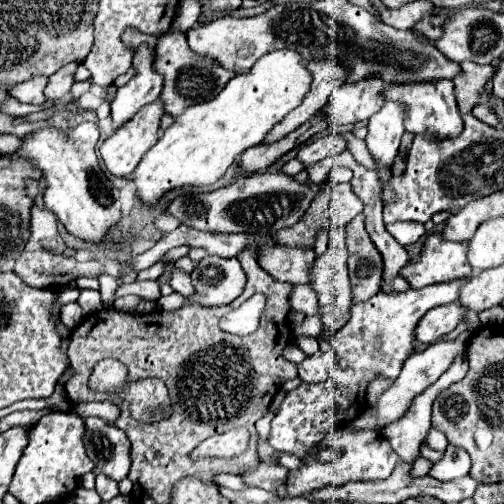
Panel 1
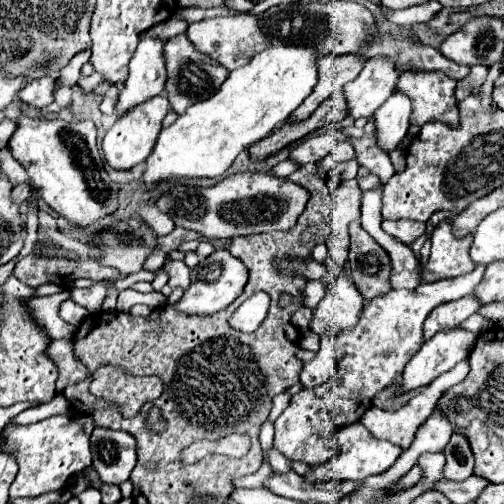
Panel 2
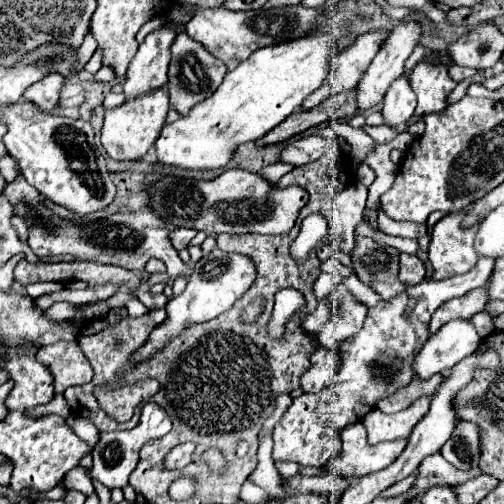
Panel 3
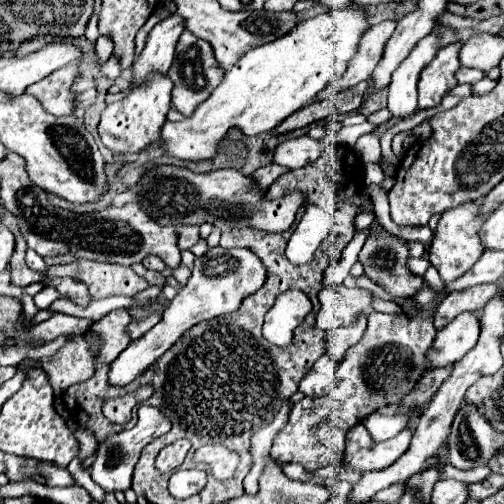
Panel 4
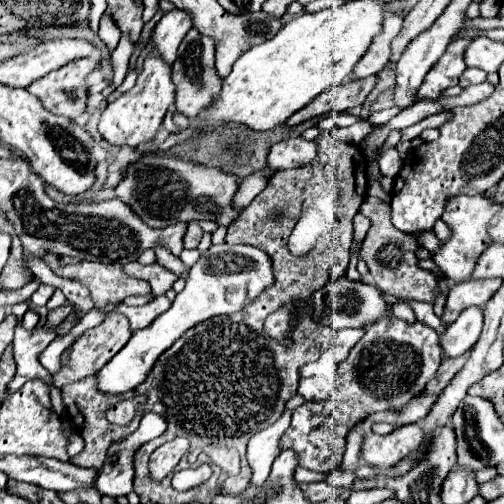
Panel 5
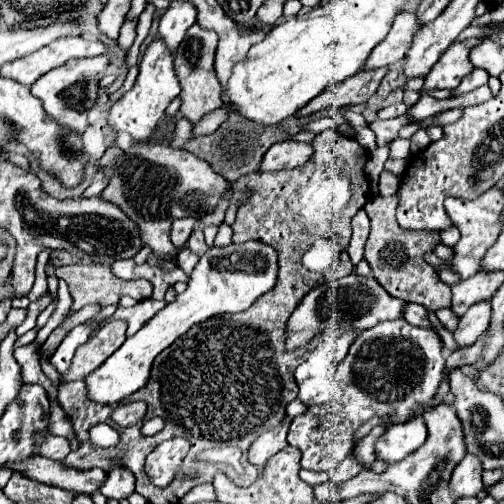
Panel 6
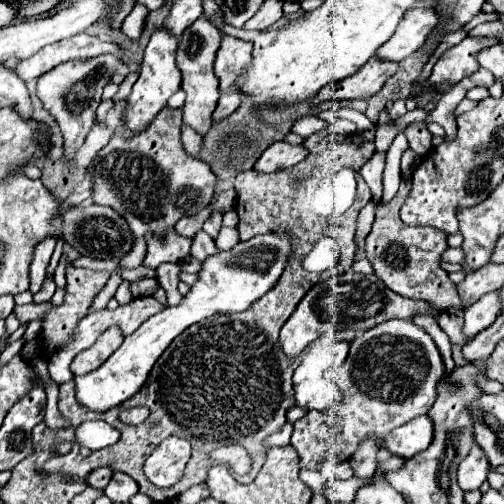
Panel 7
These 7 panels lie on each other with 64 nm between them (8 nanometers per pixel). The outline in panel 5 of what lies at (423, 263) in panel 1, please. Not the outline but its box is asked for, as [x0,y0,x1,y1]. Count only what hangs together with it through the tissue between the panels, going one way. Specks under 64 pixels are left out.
[434,194,500,282]

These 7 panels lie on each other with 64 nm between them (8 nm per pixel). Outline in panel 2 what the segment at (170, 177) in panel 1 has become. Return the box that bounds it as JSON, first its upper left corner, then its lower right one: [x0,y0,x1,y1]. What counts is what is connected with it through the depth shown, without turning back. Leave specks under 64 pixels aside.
[142,46,320,188]

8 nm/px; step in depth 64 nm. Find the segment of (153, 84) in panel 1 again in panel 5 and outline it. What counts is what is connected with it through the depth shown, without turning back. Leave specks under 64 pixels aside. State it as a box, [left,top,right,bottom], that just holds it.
[152,8,192,64]

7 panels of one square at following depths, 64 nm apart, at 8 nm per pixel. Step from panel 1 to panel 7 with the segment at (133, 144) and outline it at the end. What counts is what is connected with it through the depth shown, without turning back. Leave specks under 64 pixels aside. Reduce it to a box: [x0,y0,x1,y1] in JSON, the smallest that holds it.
[126,26,182,130]

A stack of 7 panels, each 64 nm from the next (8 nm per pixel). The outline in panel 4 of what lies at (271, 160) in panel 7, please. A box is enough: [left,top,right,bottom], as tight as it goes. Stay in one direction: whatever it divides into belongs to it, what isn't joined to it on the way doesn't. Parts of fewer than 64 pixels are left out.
[272,136,322,170]

